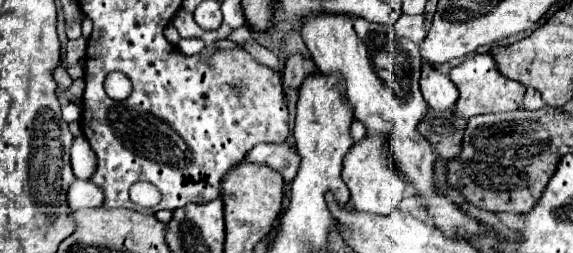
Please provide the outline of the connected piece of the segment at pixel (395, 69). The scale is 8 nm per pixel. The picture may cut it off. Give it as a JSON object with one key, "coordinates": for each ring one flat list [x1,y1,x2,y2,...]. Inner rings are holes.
{"coordinates":[[308,16,308,20,304,20,300,34,310,50,312,60,316,62,316,68,324,74,330,74,332,70,340,72,346,80,346,98,348,102,354,106,354,118,358,118,360,122,366,124,368,134,376,136,376,134,386,134,392,138,392,154,394,154,394,162,396,168,400,170,400,174,404,176,406,182,410,182,416,188,416,194,420,198,422,204,428,206,428,212,434,220,434,224,446,232,446,236,468,236,468,234,488,234,490,230,486,230,480,222,476,222,474,218,470,218,468,214,464,214,458,206,450,204,444,196,436,194,434,186,432,186,432,174,434,174,434,160,436,160,436,152,432,150,432,146,428,144,428,140,424,136,420,136,418,132,418,122,422,120,422,116,428,110,426,100,422,98,422,92,418,88,418,80,420,80,420,46,408,38,396,36,392,34,394,26,384,26,384,24,372,24,364,18,356,18,356,16]]}

